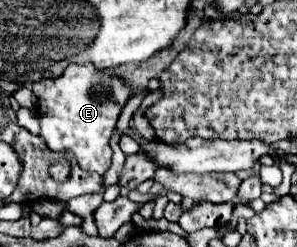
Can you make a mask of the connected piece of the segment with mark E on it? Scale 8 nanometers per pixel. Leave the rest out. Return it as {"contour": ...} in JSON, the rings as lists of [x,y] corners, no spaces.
{"contour":[[[69,65],[61,77],[41,79],[33,83],[37,95],[37,113],[41,119],[41,137],[55,153],[73,153],[83,171],[103,175],[111,165],[111,137],[123,105],[131,97],[131,85],[93,65]]]}

